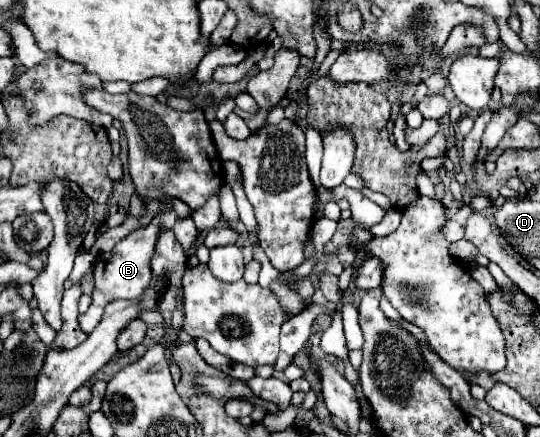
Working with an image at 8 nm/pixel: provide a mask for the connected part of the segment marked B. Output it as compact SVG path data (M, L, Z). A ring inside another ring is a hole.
M164 199L164 201L170 201L174 205L174 209L166 215L160 215L156 217L148 227L140 227L136 231L132 231L128 237L124 237L122 241L118 241L114 245L114 249L110 251L110 257L106 261L102 261L100 265L94 265L94 279L96 279L96 287L94 287L94 293L92 293L92 305L88 307L86 313L80 315L80 327L84 333L92 333L92 329L100 323L102 315L104 315L104 307L116 299L136 299L144 293L144 289L148 287L148 283L152 281L152 271L150 271L150 257L154 253L154 245L156 245L156 239L158 239L158 233L160 233L160 227L168 227L172 229L176 219L184 219L192 213L192 209L182 203L180 199Z

